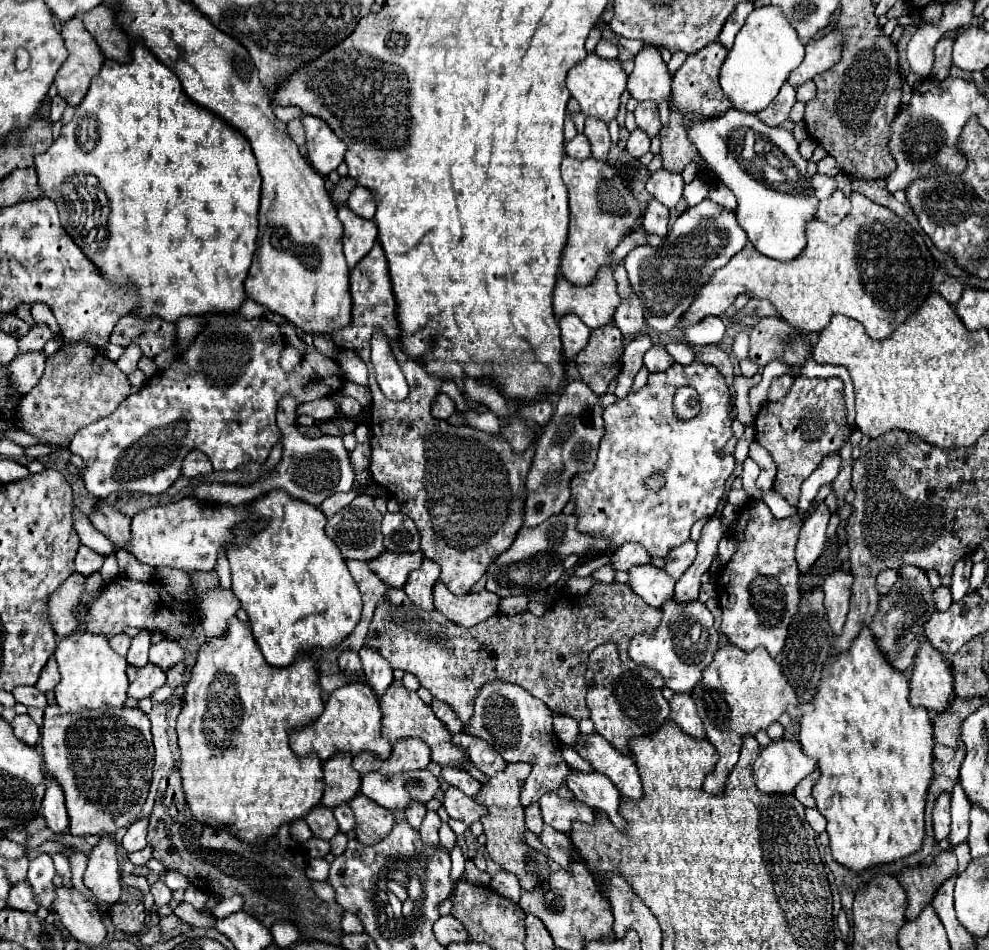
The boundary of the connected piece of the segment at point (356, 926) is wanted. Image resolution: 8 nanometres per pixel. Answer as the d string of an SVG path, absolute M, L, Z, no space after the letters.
M345 913L341 925L343 925L345 933L363 933L363 925L361 925L361 921L353 913Z

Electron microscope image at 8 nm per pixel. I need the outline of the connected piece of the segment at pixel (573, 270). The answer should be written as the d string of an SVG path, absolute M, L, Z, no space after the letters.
M565 157L561 165L561 173L569 189L569 209L571 209L569 239L563 249L561 275L571 285L585 287L597 277L603 265L613 269L623 263L623 261L611 259L611 253L623 241L625 235L637 229L641 207L607 161L597 161L593 157L583 161Z

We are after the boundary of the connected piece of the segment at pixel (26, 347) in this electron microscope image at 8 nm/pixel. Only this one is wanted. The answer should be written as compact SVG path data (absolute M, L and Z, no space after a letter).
M37 323L35 327L31 327L31 331L19 339L19 355L23 353L31 353L31 351L41 351L43 345L49 341L49 329L45 329L45 325Z

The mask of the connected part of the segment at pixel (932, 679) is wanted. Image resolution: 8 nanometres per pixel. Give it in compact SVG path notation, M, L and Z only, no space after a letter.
M925 641L917 653L909 687L913 707L925 707L927 711L941 713L951 703L953 673L949 665L945 665L941 653L929 641Z

